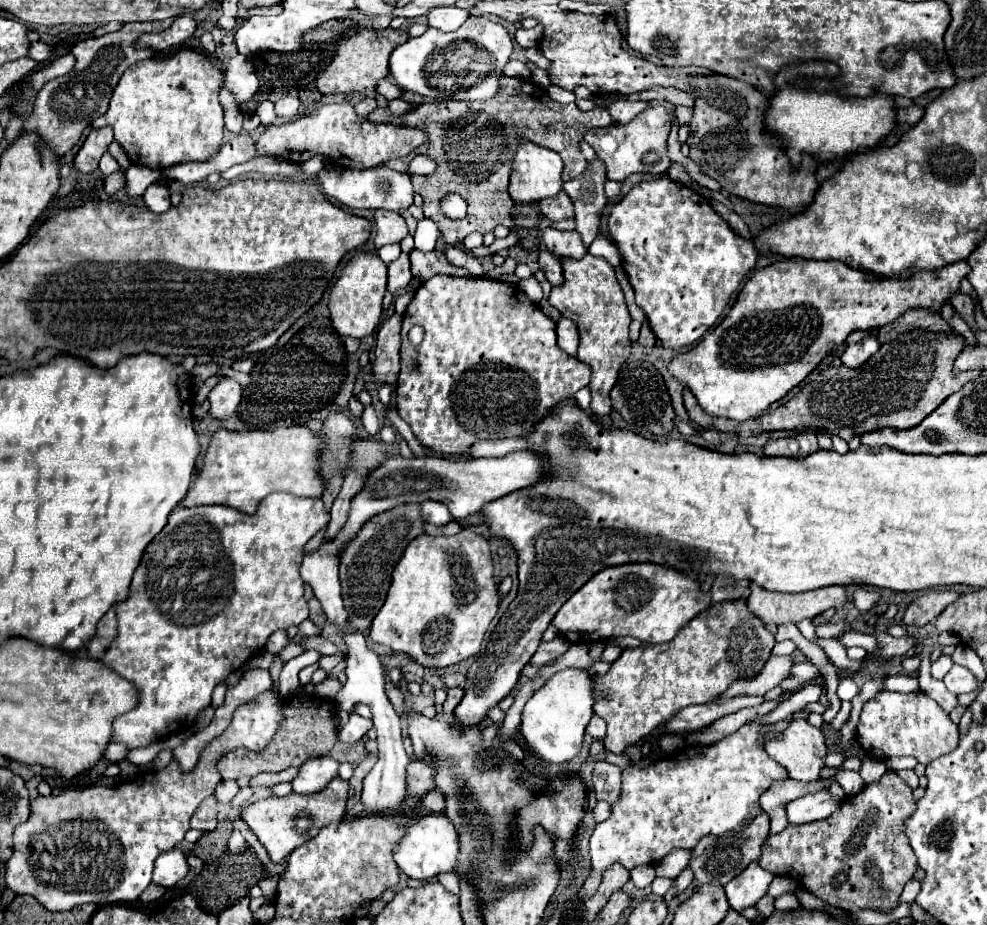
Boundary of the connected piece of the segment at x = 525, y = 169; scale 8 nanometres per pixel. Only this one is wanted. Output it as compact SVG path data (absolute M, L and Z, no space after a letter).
M520 140L518 150L512 160L512 176L510 176L510 196L514 202L536 202L548 196L556 196L562 190L562 158L548 150L542 148L534 142Z

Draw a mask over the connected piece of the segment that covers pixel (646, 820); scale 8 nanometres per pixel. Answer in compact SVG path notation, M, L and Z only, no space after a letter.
M746 724L716 744L692 746L648 768L628 766L622 772L622 796L612 804L612 816L596 824L590 838L592 874L582 886L582 898L594 896L602 874L616 862L632 870L640 864L660 862L674 848L692 850L704 836L744 830L762 812L760 796L772 782L788 778L786 768L764 750L772 738L782 738L782 730L766 724Z

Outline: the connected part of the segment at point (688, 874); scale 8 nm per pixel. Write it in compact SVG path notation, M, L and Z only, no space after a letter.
M684 870L676 880L674 880L674 890L676 890L676 896L680 894L680 892L684 892L688 886L690 886L690 882L692 882L692 870Z

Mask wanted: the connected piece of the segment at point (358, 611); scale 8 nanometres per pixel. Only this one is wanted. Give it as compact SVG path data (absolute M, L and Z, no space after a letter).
M400 504L382 514L372 516L354 536L354 540L346 544L340 558L340 584L344 606L348 610L348 628L360 632L370 628L376 612L380 612L386 600L394 566L402 558L402 552L410 544L410 540L418 538L420 534L424 534L420 504Z

